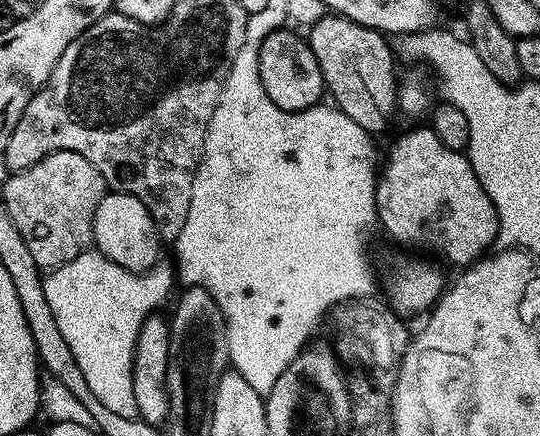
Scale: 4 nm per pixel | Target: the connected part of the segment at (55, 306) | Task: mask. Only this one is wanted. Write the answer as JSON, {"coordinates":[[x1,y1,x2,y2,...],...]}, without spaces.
{"coordinates":[[88,248,82,250,80,254,76,256,73,260,69,260,65,264,54,267,50,271,51,274,43,278,43,286,45,292,45,299,49,302,50,311,53,312,53,317,57,320,57,326,61,330,61,335,64,336,65,342,68,344,69,348,72,350,73,356,76,358,77,364,81,368,81,372,84,373,85,381,89,388,92,389,92,394,105,406,109,408,112,412,117,412,120,416,125,417,136,417,136,409,133,394,133,366,134,366,134,352,135,345,137,344,138,333,141,331,141,326,143,321,146,320,151,314,156,313,160,309,158,307,166,300,171,294,171,278,173,282,173,270,170,265,163,266,164,264,156,264,156,266,151,270,145,270,141,274,134,274,129,272,125,268,121,268,121,264,113,264,113,260,109,260,101,251,94,248]]}

